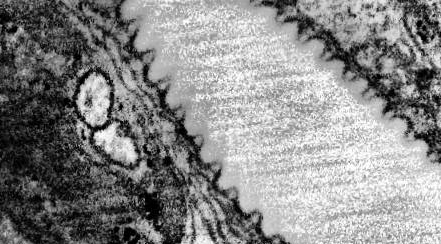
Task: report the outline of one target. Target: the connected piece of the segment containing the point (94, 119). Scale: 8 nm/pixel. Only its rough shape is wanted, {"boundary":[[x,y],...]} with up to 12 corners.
{"boundary":[[89,72],[75,110],[91,128],[109,122],[111,84]]}

